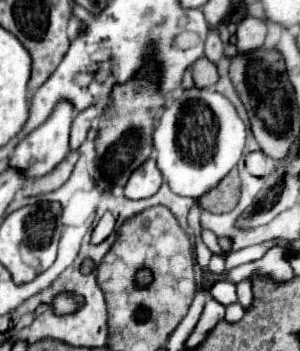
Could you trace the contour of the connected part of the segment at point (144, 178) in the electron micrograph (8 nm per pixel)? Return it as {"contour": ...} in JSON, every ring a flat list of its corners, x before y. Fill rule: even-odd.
{"contour":[[149,158,139,170,135,170,135,174,131,174,131,178,125,186,125,196,131,200,149,198,159,190,161,182,163,180,161,180,161,172,155,164,155,158]]}

